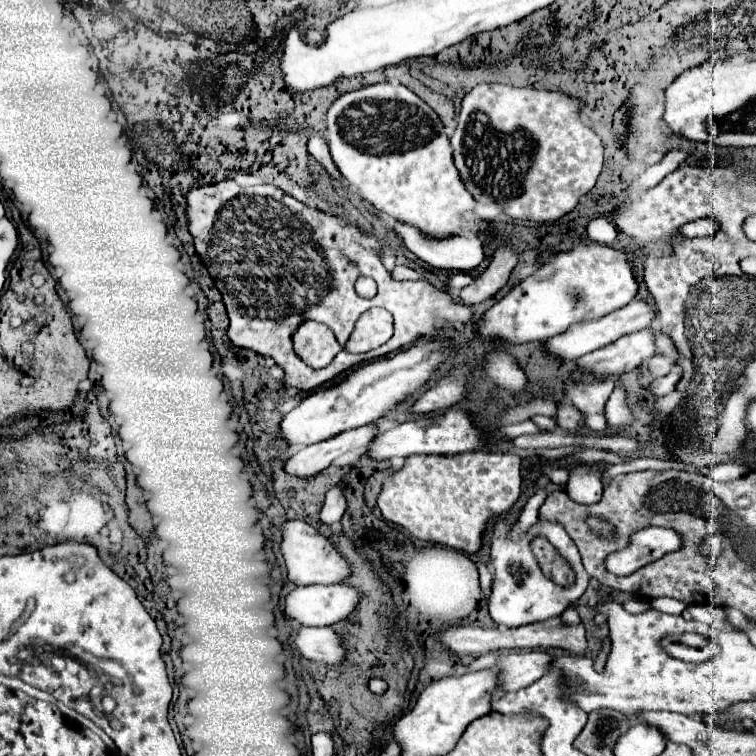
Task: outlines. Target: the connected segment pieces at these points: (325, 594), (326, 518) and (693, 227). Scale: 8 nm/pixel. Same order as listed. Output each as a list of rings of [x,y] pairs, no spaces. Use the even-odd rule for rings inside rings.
[[[345,584],[299,586],[287,594],[283,612],[303,626],[331,626],[357,606],[359,594]]]
[[[335,486],[327,492],[327,498],[325,498],[325,504],[321,508],[319,518],[321,518],[321,524],[333,526],[335,522],[341,520],[343,514],[345,514],[345,498],[341,494],[341,488]]]
[[[695,220],[695,222],[689,222],[689,224],[685,224],[683,228],[681,228],[681,232],[683,232],[683,236],[687,236],[687,238],[707,238],[707,236],[711,236],[711,234],[715,234],[717,232],[717,220]]]

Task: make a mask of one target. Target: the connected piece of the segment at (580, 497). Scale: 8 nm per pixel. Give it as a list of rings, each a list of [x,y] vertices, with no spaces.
[[[577,464],[569,470],[567,494],[579,504],[595,504],[601,498],[601,480],[597,476],[599,468],[591,464]]]

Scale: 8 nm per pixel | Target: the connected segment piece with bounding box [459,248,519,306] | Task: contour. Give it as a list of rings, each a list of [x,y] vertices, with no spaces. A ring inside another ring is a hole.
[[[497,248],[487,270],[461,290],[459,294],[461,302],[471,306],[491,298],[495,292],[499,292],[507,284],[509,274],[515,268],[517,260],[519,260],[519,254],[513,252],[511,248]]]

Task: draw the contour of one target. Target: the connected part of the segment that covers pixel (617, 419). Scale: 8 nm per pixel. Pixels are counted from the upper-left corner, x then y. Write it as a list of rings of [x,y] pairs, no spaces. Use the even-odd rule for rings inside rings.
[[[621,384],[615,386],[613,394],[609,396],[609,400],[605,404],[605,418],[607,418],[607,424],[615,430],[625,430],[635,422],[635,414],[629,408],[627,394]]]

